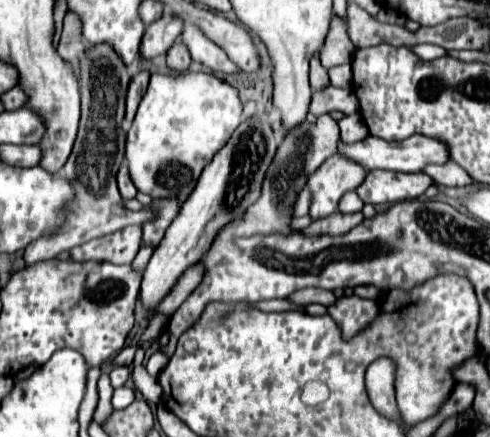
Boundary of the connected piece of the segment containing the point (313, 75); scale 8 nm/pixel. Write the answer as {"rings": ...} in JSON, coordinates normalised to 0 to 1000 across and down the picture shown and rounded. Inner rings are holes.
{"rings":[[[637,133],[633,137],[633,201],[653,206],[653,201],[665,201],[665,197],[673,197],[669,165],[665,165],[665,156],[657,156],[649,133]]]}

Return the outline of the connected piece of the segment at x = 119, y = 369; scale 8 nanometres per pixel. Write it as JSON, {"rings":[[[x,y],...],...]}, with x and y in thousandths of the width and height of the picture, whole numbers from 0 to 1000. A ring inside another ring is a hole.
{"rings":[[[237,838],[224,847],[224,874],[229,874],[229,888],[245,888],[253,883],[253,874],[261,870],[265,860],[265,842],[261,838]]]}

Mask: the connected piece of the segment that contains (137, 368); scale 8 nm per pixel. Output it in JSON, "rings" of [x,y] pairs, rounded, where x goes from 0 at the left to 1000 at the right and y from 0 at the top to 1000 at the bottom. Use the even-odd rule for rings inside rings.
{"rings":[[[286,792],[273,817],[269,865],[273,865],[278,892],[282,892],[282,897],[302,915],[302,920],[322,920],[322,915],[327,915],[327,906],[331,906],[331,888],[322,883],[318,865],[310,865],[310,860],[294,847],[294,838],[290,838],[294,817],[296,803]]]}

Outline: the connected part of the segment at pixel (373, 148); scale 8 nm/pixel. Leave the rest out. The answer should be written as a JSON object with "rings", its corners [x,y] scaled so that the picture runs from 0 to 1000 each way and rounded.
{"rings":[[[841,307],[837,316],[824,316],[820,325],[788,325],[763,311],[751,311],[727,330],[690,325],[690,348],[739,375],[751,389],[784,384],[784,389],[804,389],[804,394],[861,394],[873,375],[910,375],[918,366],[910,330],[894,325],[894,316],[869,316],[865,307]]]}

